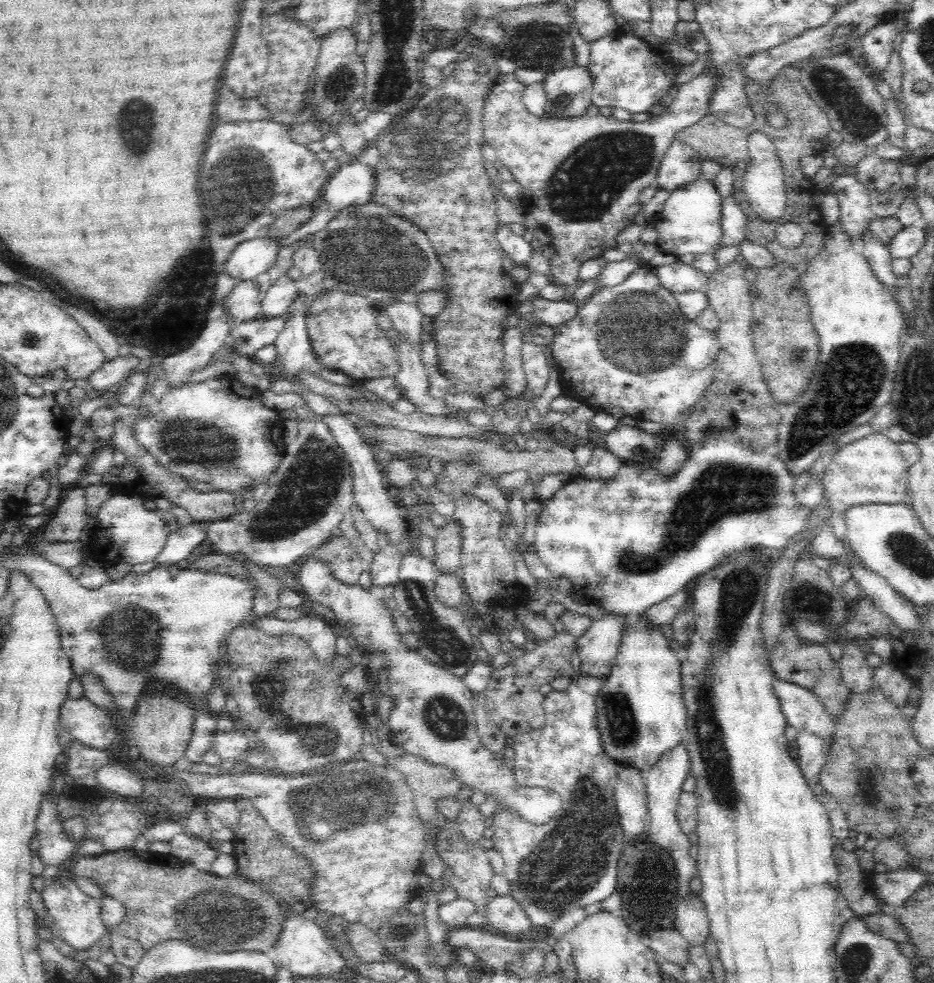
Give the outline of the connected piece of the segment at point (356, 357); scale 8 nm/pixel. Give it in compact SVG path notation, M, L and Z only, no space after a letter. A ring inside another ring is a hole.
M327 292L309 304L305 318L316 362L347 374L357 383L372 378L395 376L400 370L397 352L393 350L385 331L378 327L377 314L370 303L368 298L356 293Z

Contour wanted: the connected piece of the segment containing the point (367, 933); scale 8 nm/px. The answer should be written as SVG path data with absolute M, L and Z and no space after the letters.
M349 923L347 939L361 963L379 962L382 954L386 953L385 946L381 943L377 933L362 923Z

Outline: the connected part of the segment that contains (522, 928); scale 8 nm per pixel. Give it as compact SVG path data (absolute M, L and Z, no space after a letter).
M510 894L496 895L485 908L487 929L505 936L515 936L526 932L532 926L525 910Z

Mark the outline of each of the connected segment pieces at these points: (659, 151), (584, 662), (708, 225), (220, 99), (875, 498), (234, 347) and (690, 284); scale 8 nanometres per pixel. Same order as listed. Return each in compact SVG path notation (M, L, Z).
M705 68L691 81L678 86L676 98L658 116L644 122L634 122L605 117L596 105L590 105L579 117L534 116L523 103L525 85L514 73L499 76L484 102L483 135L499 161L510 170L515 182L522 185L524 197L521 208L552 239L549 246L554 248L556 255L550 259L550 276L554 278L554 285L562 286L569 294L574 292L584 283L580 279L580 266L616 249L616 237L631 226L636 214L643 210L639 204L640 192L655 183L662 157L676 134L709 116L710 96L716 80L718 77Z
M606 613L601 620L593 621L577 643L580 657L578 676L594 676L603 682L608 678L627 619L624 615Z
M696 179L669 193L670 196L662 212L652 221L658 231L655 244L660 252L676 257L686 254L709 253L714 255L721 248L722 201L714 183Z
M226 84L218 88L218 96L216 96L218 122L264 120L267 115L268 111L257 98L256 100L238 98Z
M875 431L874 434L855 440L848 446L838 448L832 460L826 467L824 477L824 496L827 505L834 514L844 515L844 512L852 506L860 504L896 504L905 500L909 483L909 466L902 456L899 443L892 442L882 431Z
M285 316L235 322L230 326L229 349L244 357L254 358L261 348L275 345L285 323Z
M681 261L657 268L660 285L677 297L683 292L700 290L709 282L706 274L699 272Z

